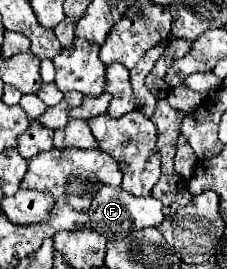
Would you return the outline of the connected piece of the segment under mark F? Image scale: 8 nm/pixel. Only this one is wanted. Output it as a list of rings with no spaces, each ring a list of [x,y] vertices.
[[[102,187],[90,205],[90,225],[106,235],[108,239],[126,239],[126,235],[140,231],[144,227],[158,227],[164,221],[162,203],[154,197],[136,197],[126,193],[122,187]]]

